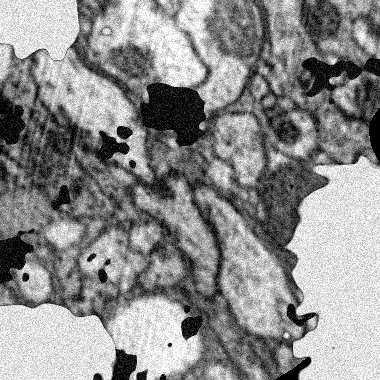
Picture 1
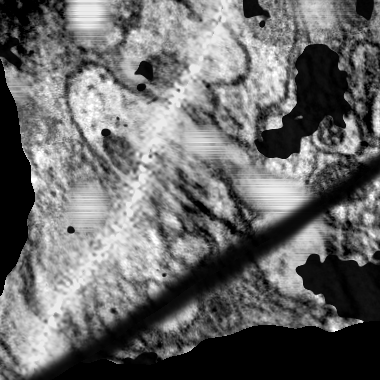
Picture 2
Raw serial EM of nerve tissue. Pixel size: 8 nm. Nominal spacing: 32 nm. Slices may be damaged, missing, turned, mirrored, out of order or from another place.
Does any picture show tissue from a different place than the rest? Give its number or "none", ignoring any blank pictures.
none

